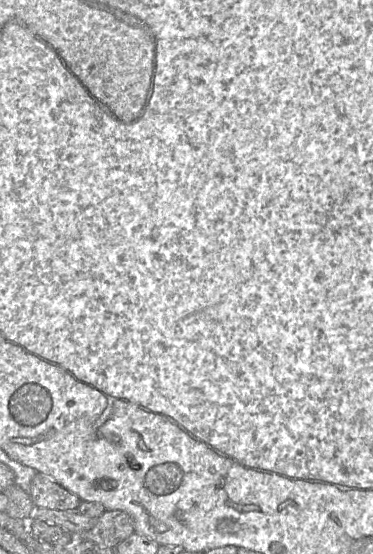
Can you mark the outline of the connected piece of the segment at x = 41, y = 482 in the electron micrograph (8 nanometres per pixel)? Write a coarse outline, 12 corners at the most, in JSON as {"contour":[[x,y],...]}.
{"contour":[[38,472],[29,495],[36,508],[76,510],[77,495]]}

